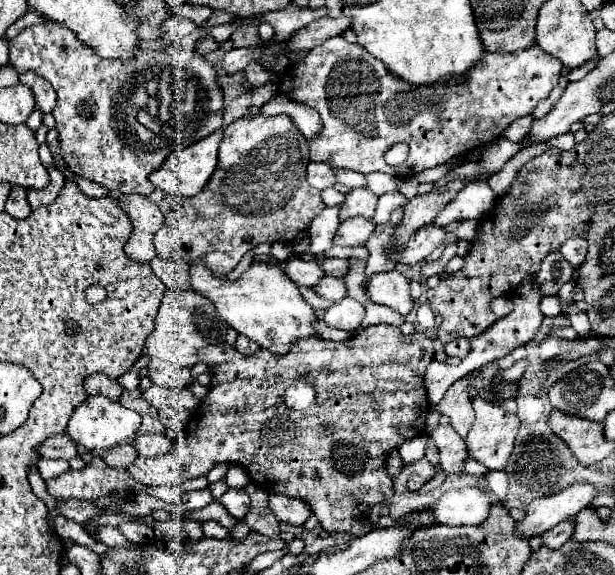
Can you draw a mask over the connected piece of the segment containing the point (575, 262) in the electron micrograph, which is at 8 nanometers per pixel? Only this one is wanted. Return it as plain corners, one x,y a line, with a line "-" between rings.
568,238
562,244
560,254
564,256
564,260
568,260
572,264
572,268
578,268
586,256
586,240
584,238

